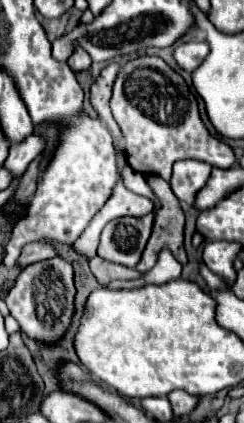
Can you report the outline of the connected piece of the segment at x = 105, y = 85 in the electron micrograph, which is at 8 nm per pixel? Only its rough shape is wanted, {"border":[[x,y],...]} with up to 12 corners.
{"border":[[109,64],[91,86],[91,104],[111,130],[119,136],[121,130],[109,110],[113,80],[119,70]]}

